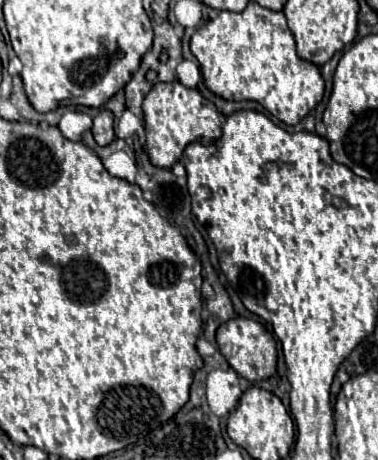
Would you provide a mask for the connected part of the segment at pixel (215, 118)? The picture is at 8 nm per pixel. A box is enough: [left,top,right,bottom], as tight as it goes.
[144,82,222,168]

